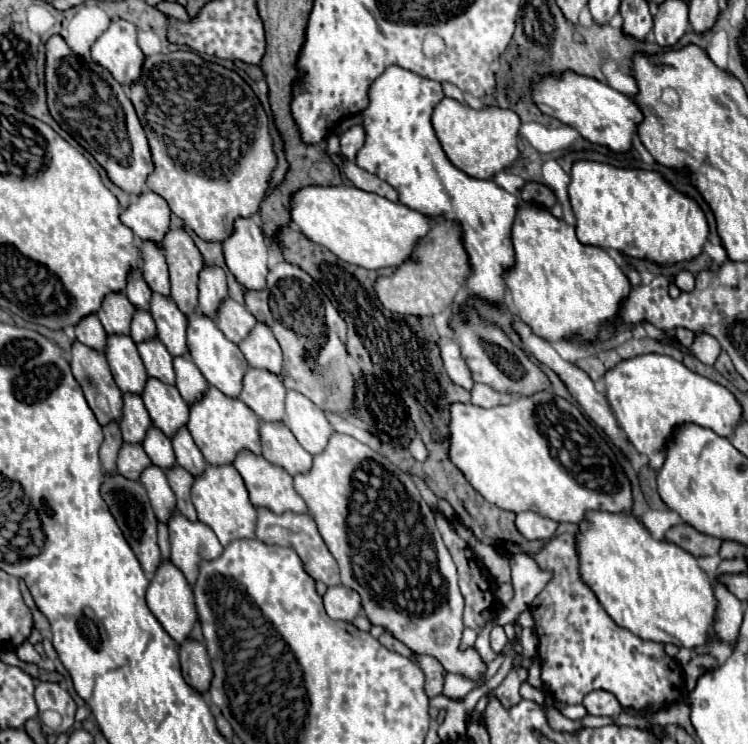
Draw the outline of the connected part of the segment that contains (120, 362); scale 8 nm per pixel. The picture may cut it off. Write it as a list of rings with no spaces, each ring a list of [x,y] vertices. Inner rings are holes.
[[[109,335],[105,357],[109,361],[113,379],[121,393],[143,395],[145,381],[149,379],[145,365],[137,353],[137,345],[131,337],[125,335]]]

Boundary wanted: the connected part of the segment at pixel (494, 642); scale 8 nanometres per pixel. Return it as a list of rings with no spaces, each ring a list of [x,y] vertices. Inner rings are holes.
[[[493,625],[493,629],[491,629],[491,649],[495,653],[501,653],[505,641],[507,641],[507,635],[505,635],[503,627],[501,625]]]

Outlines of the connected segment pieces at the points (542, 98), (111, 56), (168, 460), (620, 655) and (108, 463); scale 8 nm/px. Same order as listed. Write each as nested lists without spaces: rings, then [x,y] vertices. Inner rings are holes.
[[[571,71],[559,77],[545,77],[541,83],[537,83],[533,89],[533,101],[543,113],[577,129],[587,141],[607,147],[613,153],[627,153],[633,149],[633,139],[643,121],[643,113],[631,97],[605,83],[599,83],[597,79],[575,75]]]
[[[115,19],[109,25],[109,29],[91,47],[91,57],[97,65],[107,69],[119,85],[133,85],[133,81],[137,81],[137,77],[141,77],[141,65],[145,63],[145,55],[137,45],[137,27],[129,21]]]
[[[151,427],[147,431],[147,437],[143,441],[143,449],[149,455],[151,463],[161,467],[163,471],[173,469],[173,465],[177,465],[175,453],[173,453],[173,447],[171,447],[171,439],[165,437],[157,427]]]
[[[575,535],[553,537],[535,557],[539,567],[553,571],[553,579],[529,605],[539,639],[541,679],[553,699],[579,705],[591,691],[603,689],[617,697],[623,709],[659,711],[667,699],[683,695],[683,669],[663,651],[661,643],[645,641],[619,627],[585,585],[579,573],[579,553]]]
[[[109,423],[107,427],[103,427],[103,431],[105,431],[105,441],[101,445],[99,457],[101,457],[101,463],[103,463],[103,471],[109,475],[109,473],[117,471],[115,463],[117,463],[119,449],[123,445],[123,437],[121,437],[117,423]]]

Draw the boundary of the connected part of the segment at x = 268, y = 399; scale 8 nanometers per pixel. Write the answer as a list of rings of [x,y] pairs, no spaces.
[[[251,369],[243,377],[241,401],[253,409],[261,421],[283,423],[285,421],[285,387],[281,379],[269,371]]]

